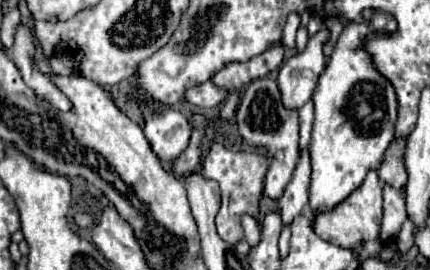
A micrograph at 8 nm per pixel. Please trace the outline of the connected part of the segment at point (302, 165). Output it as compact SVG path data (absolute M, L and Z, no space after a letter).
M302 150L300 152L300 158L298 158L298 164L296 164L296 170L294 170L294 176L292 180L288 182L282 198L278 200L280 204L280 214L282 214L282 220L284 220L284 230L282 230L282 236L280 236L280 254L286 254L288 252L288 240L290 240L290 230L288 230L288 224L294 220L294 216L302 214L308 206L308 186L310 186L310 154L308 150Z

